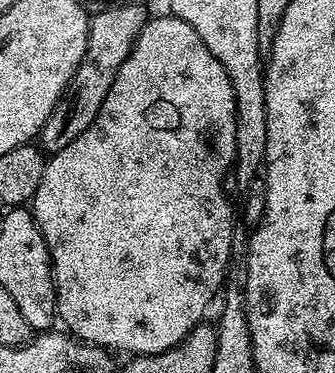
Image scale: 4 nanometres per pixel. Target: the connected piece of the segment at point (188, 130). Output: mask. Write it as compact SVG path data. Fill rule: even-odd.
M173 16L165 17L151 17L147 21L146 27L140 32L140 36L128 56L128 60L124 60L124 64L120 64L120 72L116 72L116 80L112 80L112 84L108 88L108 96L104 96L104 104L100 104L100 112L96 112L96 120L92 120L92 124L88 124L88 128L84 128L84 132L80 132L80 136L76 136L76 140L72 140L72 144L68 144L68 148L60 148L60 152L49 155L46 167L42 170L40 188L36 188L32 199L34 219L44 236L44 244L48 244L50 267L54 273L56 304L58 305L57 317L60 319L60 322L67 326L63 327L80 342L91 346L101 346L102 349L111 352L127 350L127 355L130 356L159 354L165 350L170 350L176 344L183 342L198 327L205 319L202 317L205 316L206 309L210 306L210 301L217 296L218 289L220 289L219 294L223 289L222 281L226 278L226 269L230 266L230 253L234 250L234 214L236 218L236 210L235 207L234 210L230 207L230 202L226 199L225 192L222 191L222 185L226 182L226 173L229 175L234 165L234 153L236 152L236 100L232 92L232 80L228 80L228 72L224 72L224 64L220 64L220 60L216 60L216 56L212 56L212 52L208 52L208 48L204 48L204 40L200 40L200 36L196 36L196 32L188 24L184 24L184 20Z

